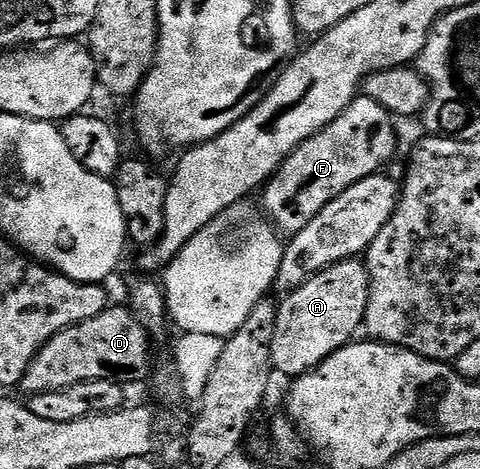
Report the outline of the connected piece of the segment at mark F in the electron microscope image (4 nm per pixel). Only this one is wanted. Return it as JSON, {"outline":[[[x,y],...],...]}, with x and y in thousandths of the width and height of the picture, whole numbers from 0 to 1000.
{"outline":[[[746,200],[698,260],[631,303],[585,348],[577,373],[542,412],[550,458],[588,497],[631,490],[631,482],[640,482],[673,439],[706,422],[715,405],[804,356],[800,350],[827,324],[827,273],[819,262],[819,241],[771,205]]]}

